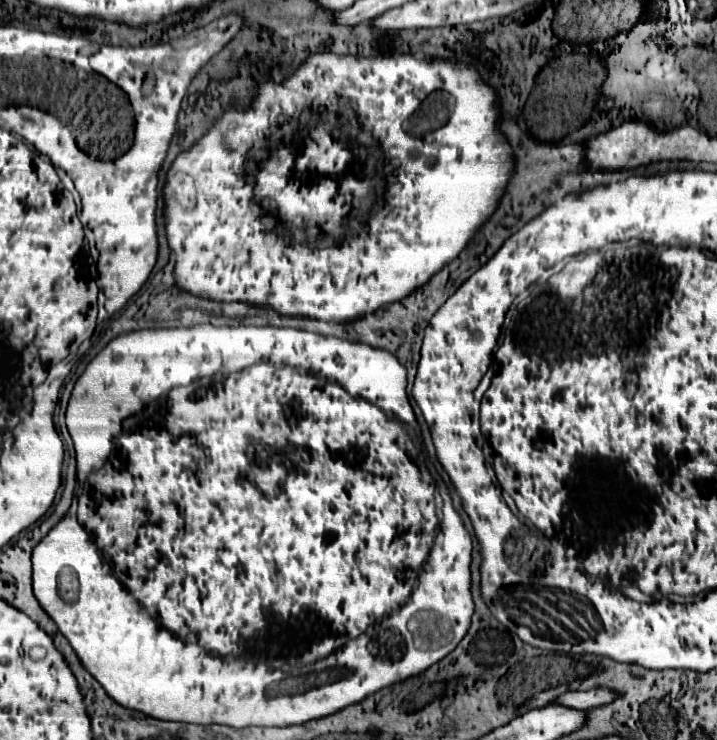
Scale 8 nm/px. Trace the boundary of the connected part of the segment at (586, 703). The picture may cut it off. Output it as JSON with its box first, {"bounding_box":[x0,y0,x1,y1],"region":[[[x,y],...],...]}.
{"bounding_box":[555,688,615,710],"region":[[[593,688],[587,692],[565,692],[555,700],[555,704],[575,708],[575,710],[591,710],[591,708],[597,708],[601,704],[613,702],[613,698],[615,698],[615,694],[611,690]]]}

